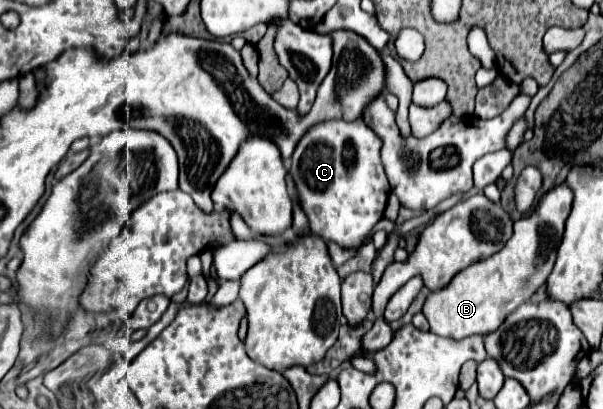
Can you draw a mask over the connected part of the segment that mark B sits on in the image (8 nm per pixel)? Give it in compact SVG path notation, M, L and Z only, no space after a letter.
M567 185L551 189L537 201L529 215L515 221L515 233L499 253L459 271L447 287L431 291L423 303L423 315L429 321L429 331L439 337L459 341L471 335L485 337L487 333L499 329L509 313L527 303L531 295L545 285L557 259L571 201L573 193Z

